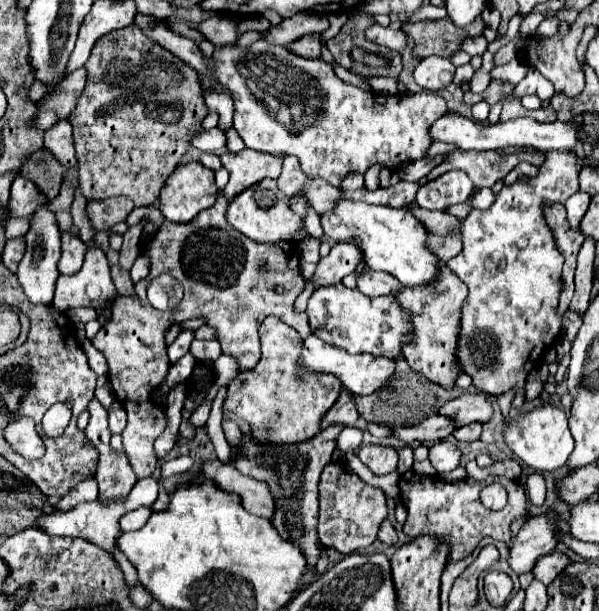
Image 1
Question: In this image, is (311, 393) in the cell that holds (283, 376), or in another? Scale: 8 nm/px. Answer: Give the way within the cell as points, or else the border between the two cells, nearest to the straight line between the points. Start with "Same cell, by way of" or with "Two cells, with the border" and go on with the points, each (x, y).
Same cell, by way of (291, 396)

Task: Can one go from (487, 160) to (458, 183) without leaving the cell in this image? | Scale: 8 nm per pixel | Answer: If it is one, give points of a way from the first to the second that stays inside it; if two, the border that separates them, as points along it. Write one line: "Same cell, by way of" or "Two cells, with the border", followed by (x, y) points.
Two cells, with the border (428, 180), (434, 181), (435, 179), (438, 179), (441, 175), (444, 175), (445, 173), (448, 173), (452, 170), (463, 170), (471, 178), (475, 190)

